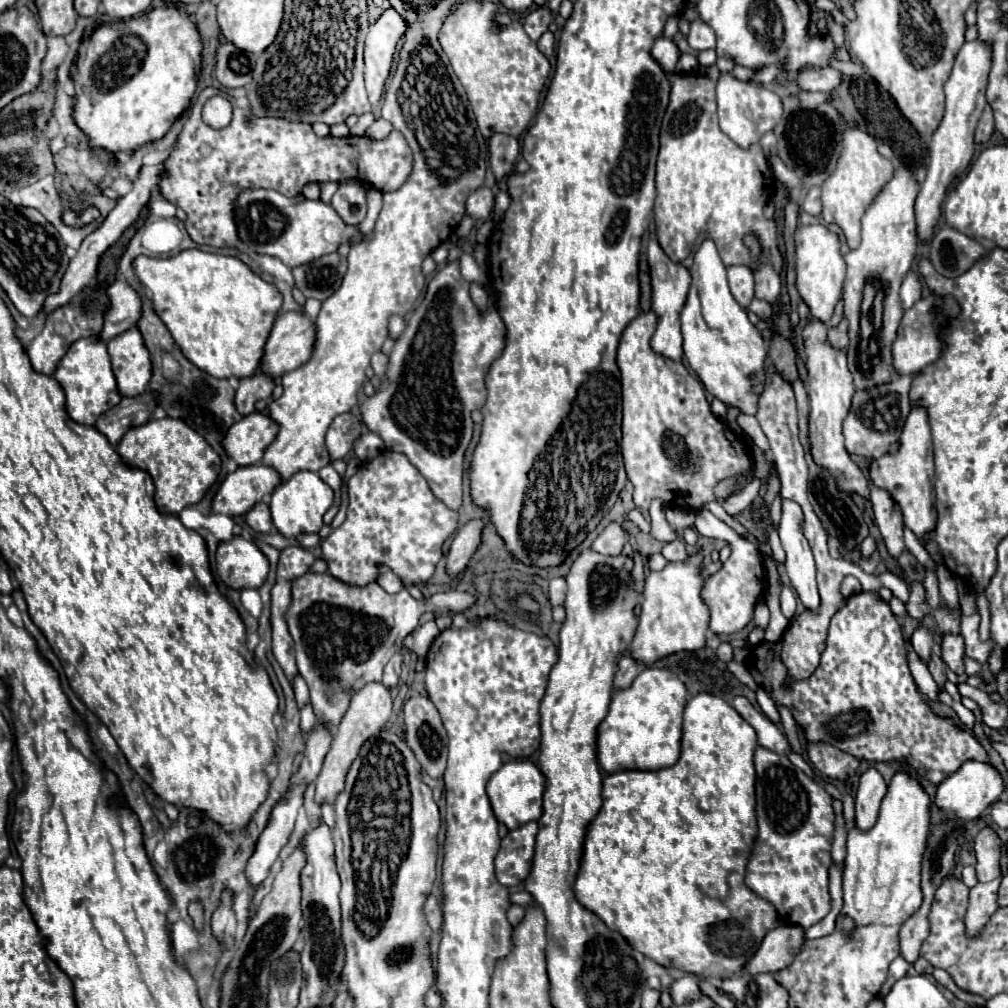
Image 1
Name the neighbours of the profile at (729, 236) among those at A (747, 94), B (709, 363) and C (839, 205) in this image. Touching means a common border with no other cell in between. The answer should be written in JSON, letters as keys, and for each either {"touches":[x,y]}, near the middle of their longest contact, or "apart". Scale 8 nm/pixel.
{"A":{"touches":[721,128]},"B":{"touches":[717,249]},"C":"apart"}

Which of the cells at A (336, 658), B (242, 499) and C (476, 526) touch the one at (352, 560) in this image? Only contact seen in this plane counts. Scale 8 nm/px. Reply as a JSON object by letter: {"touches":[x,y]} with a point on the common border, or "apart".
{"A":{"touches":[347,583]},"B":"apart","C":{"touches":[454,533]}}

